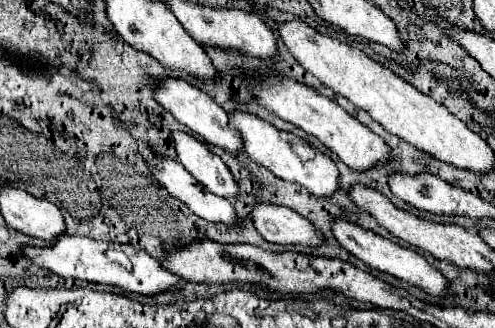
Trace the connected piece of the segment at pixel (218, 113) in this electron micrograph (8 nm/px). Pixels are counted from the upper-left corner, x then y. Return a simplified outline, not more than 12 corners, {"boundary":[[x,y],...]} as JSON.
{"boundary":[[178,78],[154,88],[178,122],[230,154],[244,138],[206,92]]}

